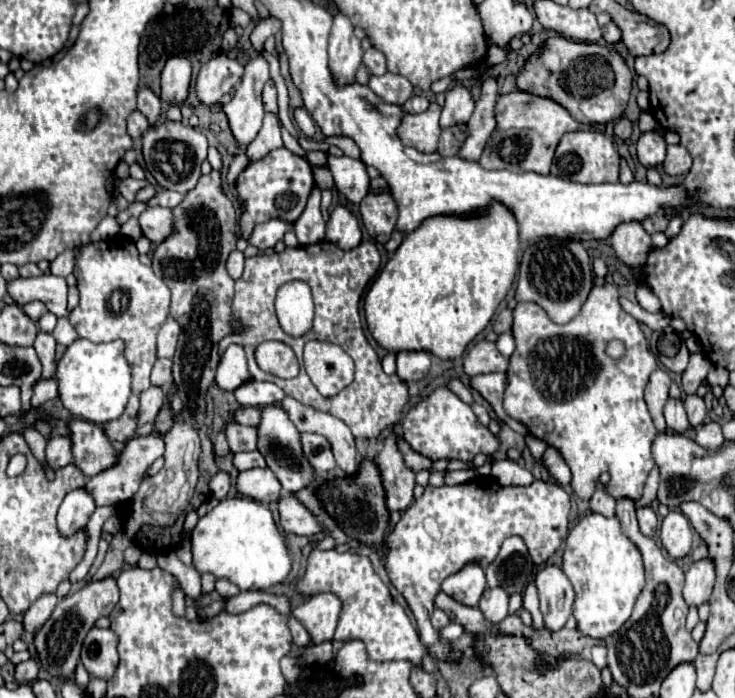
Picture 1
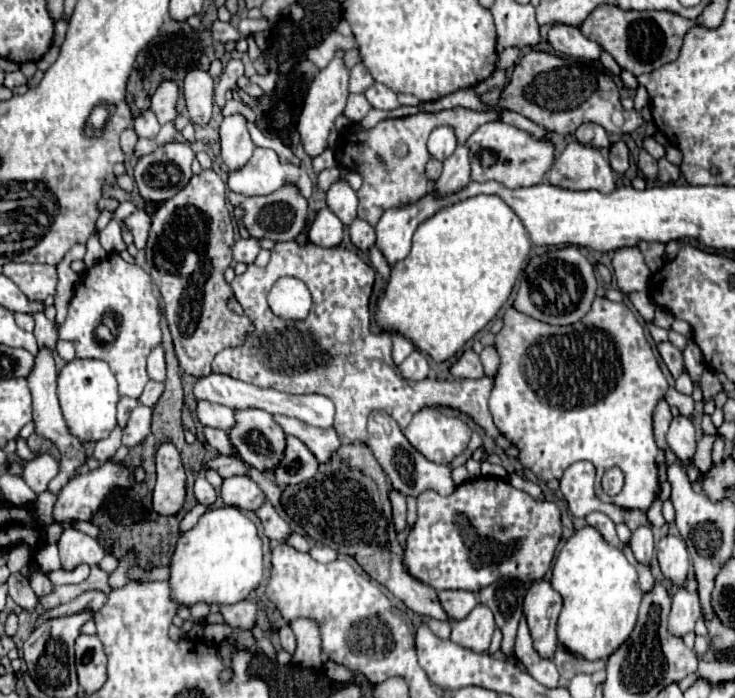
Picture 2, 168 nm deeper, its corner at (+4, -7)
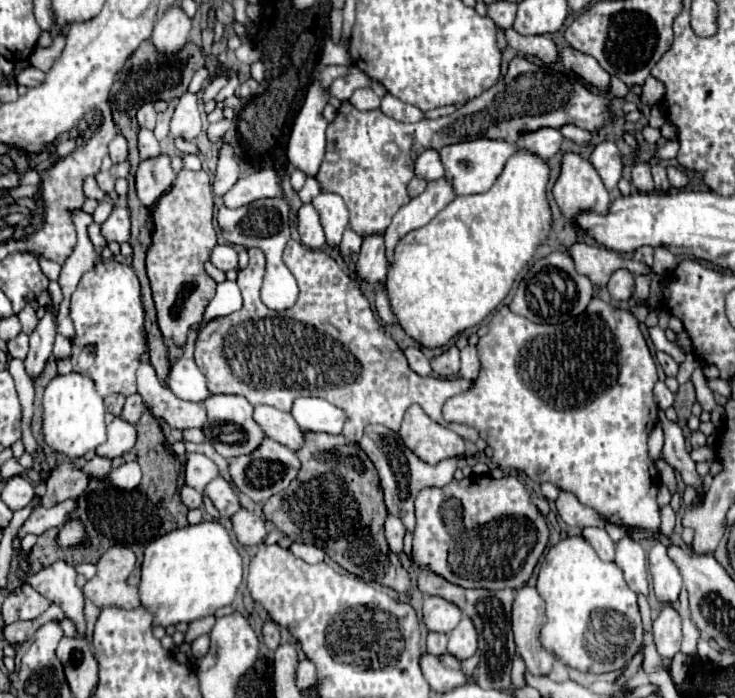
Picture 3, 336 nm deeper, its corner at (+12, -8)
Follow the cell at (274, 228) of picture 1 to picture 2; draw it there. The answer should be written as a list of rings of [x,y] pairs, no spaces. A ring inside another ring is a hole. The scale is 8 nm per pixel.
[[[240,238],[240,240],[234,242],[234,246],[232,246],[232,258],[234,258],[236,262],[244,262],[244,264],[252,264],[258,252],[260,252],[260,244],[258,244],[256,238],[250,238],[250,240]]]

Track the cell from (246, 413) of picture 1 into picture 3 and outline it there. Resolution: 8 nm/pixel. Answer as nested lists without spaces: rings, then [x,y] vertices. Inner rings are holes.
[[[140,363],[138,367],[138,393],[142,395],[144,405],[174,429],[204,427],[208,421],[206,407],[202,403],[182,401],[170,389],[160,385],[150,363]]]

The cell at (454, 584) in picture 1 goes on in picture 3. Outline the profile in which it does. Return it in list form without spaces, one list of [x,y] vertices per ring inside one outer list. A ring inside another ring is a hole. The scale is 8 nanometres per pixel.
[[[426,597],[424,599],[424,625],[428,631],[448,633],[462,619],[462,611],[456,603],[446,601],[442,597]]]

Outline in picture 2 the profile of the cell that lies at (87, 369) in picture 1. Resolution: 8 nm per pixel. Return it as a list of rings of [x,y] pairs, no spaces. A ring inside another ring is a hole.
[[[72,360],[58,374],[58,400],[72,436],[82,442],[98,442],[108,438],[116,426],[116,404],[120,400],[112,370],[102,360]]]

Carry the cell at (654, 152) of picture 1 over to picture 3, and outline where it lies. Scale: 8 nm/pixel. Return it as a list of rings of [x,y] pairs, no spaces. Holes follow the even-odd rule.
[[[638,161],[632,167],[632,185],[638,191],[652,191],[654,189],[654,181],[650,175],[650,165],[646,161]]]

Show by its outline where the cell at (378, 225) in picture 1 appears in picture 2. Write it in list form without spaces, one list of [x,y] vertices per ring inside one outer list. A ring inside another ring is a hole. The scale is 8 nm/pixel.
[[[356,218],[356,220],[352,222],[352,226],[350,226],[348,232],[350,232],[352,244],[354,244],[358,250],[362,250],[362,252],[370,250],[370,248],[374,246],[374,242],[376,242],[374,226],[370,226],[368,222],[364,222],[364,220],[360,220],[360,218]]]

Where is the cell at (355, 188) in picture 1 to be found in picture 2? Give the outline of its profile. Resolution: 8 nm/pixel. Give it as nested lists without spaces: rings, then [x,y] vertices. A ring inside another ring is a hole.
[[[342,178],[326,192],[326,204],[342,220],[344,226],[350,226],[352,220],[356,218],[358,208],[356,192]]]

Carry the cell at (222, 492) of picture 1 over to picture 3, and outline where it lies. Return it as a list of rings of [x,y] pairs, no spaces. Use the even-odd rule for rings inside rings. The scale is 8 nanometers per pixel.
[[[182,487],[182,503],[188,507],[188,509],[196,509],[196,507],[202,507],[202,493],[192,489],[192,487]]]

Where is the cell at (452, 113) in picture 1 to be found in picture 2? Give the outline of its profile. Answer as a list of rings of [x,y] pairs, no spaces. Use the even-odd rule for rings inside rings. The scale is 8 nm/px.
[[[440,126],[436,128],[432,134],[430,134],[430,140],[428,140],[428,152],[432,158],[440,158],[440,160],[446,160],[452,150],[456,148],[456,136],[454,136],[454,130],[448,128],[448,126]]]

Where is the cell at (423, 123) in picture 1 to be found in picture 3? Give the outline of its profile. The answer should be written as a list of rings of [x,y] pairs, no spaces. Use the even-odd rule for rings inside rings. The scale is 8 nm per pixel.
[[[514,57],[502,83],[496,83],[480,97],[460,105],[452,115],[440,119],[400,123],[386,117],[380,109],[358,111],[344,101],[326,131],[328,145],[318,171],[318,181],[322,191],[338,193],[344,199],[350,211],[350,227],[354,231],[360,231],[362,237],[384,233],[396,211],[410,201],[406,185],[414,177],[416,157],[424,149],[442,149],[478,137],[512,139],[522,131],[536,131],[540,127],[560,129],[566,123],[598,131],[608,127],[612,117],[612,105],[606,95],[592,93],[580,79],[546,65],[536,65],[526,57]]]

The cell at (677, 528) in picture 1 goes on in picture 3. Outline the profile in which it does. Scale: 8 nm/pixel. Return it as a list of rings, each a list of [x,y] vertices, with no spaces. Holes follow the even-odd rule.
[[[660,541],[652,547],[650,555],[650,573],[652,573],[652,585],[658,601],[662,603],[676,603],[680,587],[682,587],[682,575],[676,567],[676,563],[668,555],[668,547],[664,547]]]

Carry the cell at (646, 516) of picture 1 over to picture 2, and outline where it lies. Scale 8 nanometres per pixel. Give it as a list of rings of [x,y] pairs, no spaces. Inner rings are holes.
[[[640,526],[634,534],[632,534],[632,540],[630,540],[630,546],[632,546],[632,552],[634,552],[634,558],[640,562],[640,564],[650,564],[650,558],[652,558],[652,552],[654,552],[654,540],[652,540],[652,530],[648,526]]]

